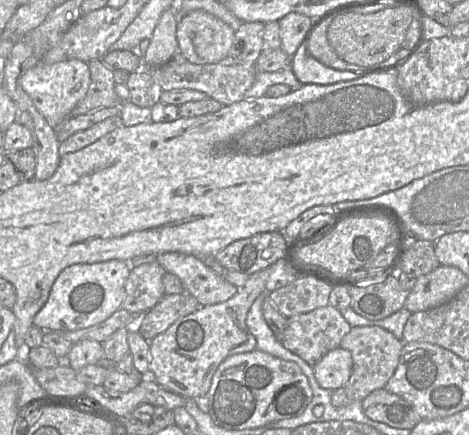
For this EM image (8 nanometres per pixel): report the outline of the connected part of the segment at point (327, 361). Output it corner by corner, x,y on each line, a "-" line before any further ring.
339,346
326,353
313,366
313,370
321,387
335,390
348,382
352,367
353,359
350,351

